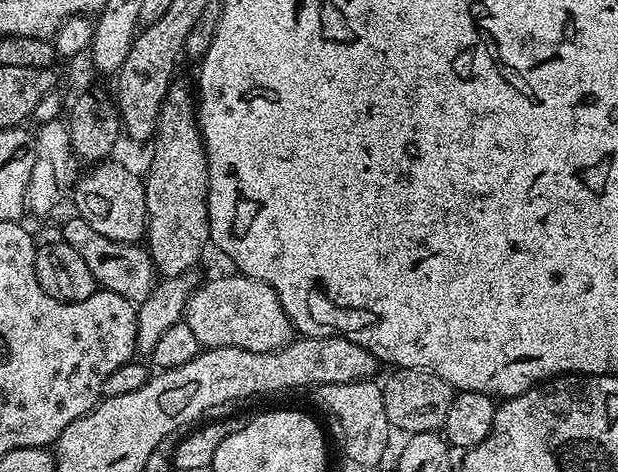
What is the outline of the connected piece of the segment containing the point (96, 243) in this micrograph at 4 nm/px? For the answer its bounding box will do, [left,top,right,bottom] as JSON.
[61,216,157,303]

